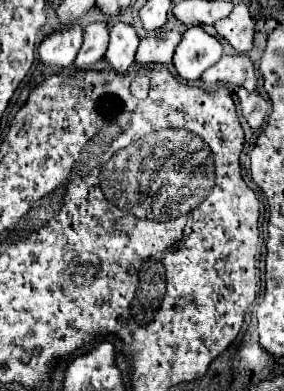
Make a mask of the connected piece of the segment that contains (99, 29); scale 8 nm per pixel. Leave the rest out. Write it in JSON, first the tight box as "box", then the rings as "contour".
{"box":[74,22,108,70],"contour":[[[106,22],[88,24],[84,28],[84,44],[74,62],[76,68],[82,70],[94,66],[104,56],[106,48],[108,48],[108,24]]]}

